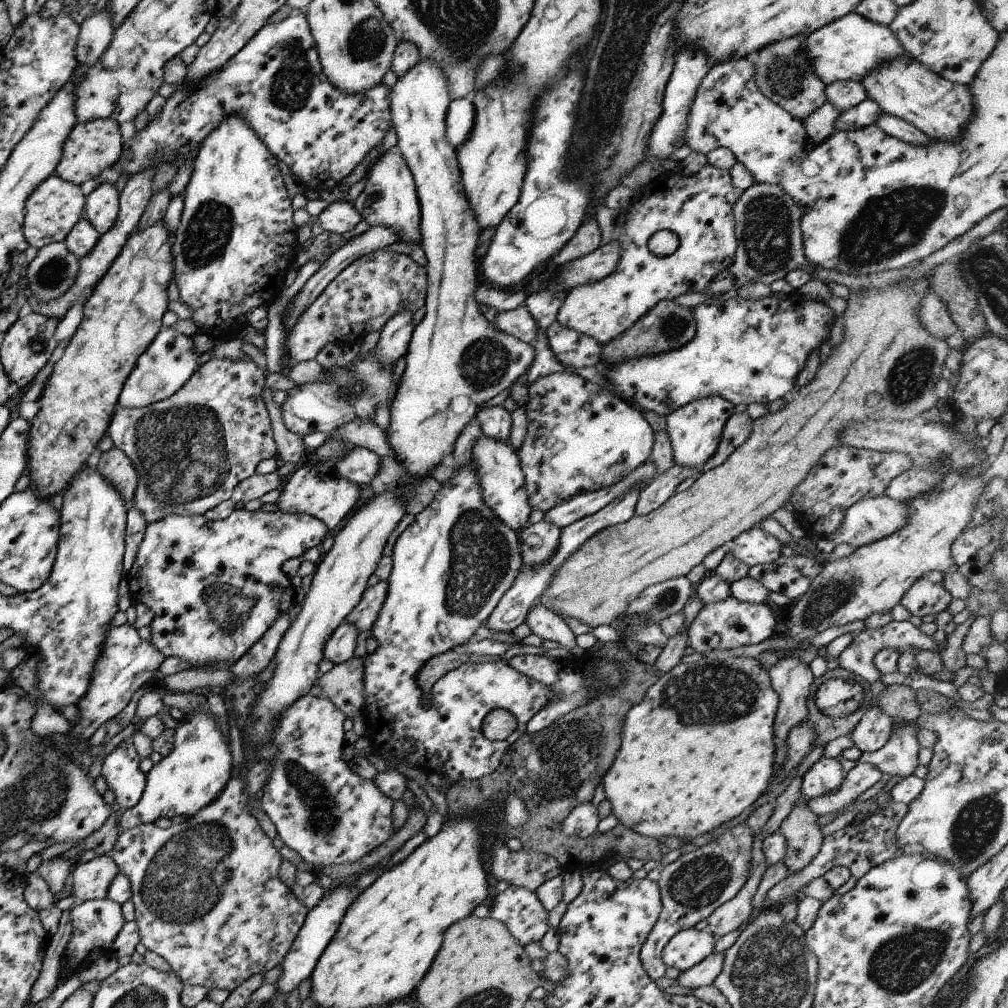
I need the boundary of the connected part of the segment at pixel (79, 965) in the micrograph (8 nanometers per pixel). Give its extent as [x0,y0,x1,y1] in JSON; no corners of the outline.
[58,898,125,983]

